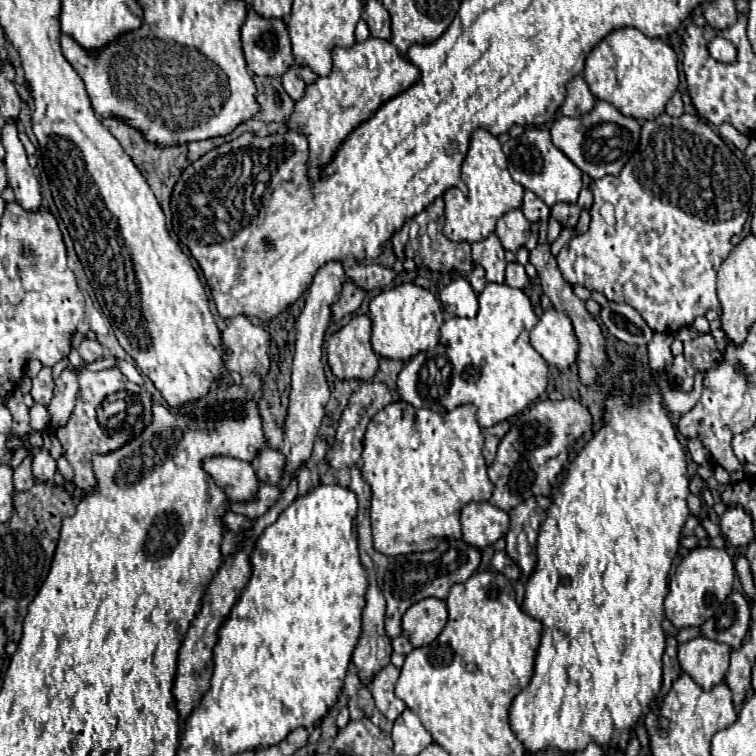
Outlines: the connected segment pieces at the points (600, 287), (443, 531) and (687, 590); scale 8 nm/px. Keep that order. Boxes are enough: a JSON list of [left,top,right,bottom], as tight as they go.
[[558,114,752,332],[362,402,494,556],[664,548,734,630]]

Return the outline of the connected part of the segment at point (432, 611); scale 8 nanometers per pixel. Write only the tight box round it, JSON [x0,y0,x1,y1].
[402,598,446,648]

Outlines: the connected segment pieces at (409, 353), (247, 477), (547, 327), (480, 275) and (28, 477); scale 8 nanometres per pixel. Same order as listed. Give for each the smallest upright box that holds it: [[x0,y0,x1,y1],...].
[[370,282,444,360],[204,456,260,502],[530,310,578,372],[468,266,486,294],[14,458,36,492]]

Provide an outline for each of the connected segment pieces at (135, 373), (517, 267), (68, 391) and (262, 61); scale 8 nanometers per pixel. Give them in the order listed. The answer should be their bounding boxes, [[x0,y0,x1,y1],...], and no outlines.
[[116,359,144,385],[506,262,528,288],[48,368,78,428],[242,10,294,76]]

